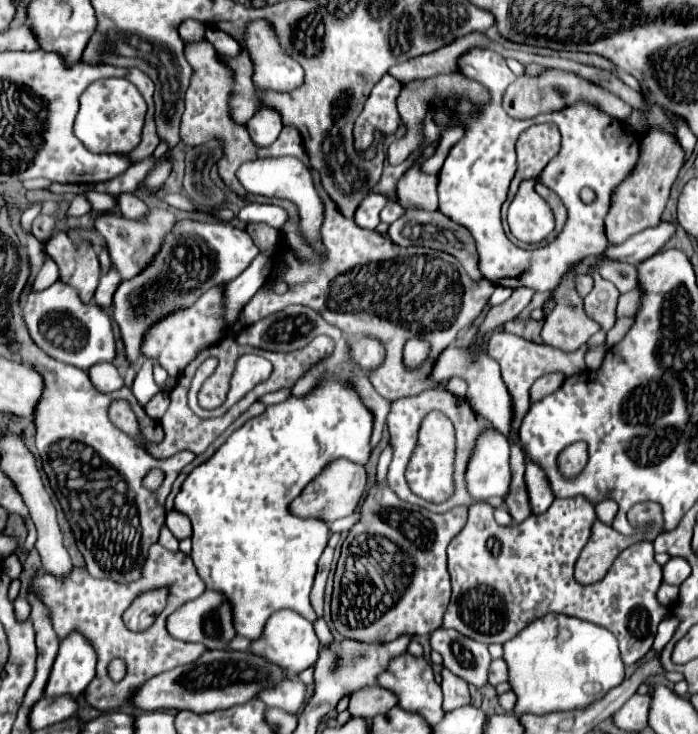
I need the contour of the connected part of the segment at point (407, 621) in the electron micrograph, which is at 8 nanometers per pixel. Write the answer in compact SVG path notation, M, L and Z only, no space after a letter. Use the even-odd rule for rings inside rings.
M388 485L372 487L360 505L360 511L362 519L350 529L334 575L332 621L336 631L342 637L352 637L356 641L394 641L400 633L408 633L408 637L432 633L442 625L442 615L450 601L446 547L464 527L468 511L456 507L448 513L436 515L428 509L400 501Z

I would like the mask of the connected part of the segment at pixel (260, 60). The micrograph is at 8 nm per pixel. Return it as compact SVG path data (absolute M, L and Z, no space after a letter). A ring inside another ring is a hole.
M264 21L250 23L246 45L254 61L254 83L264 89L274 91L292 91L302 83L302 67L286 55L272 29L268 31Z

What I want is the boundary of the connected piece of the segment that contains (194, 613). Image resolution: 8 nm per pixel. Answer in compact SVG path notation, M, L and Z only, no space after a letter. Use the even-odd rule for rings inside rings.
M204 591L198 599L188 601L168 617L168 633L180 641L202 643L208 649L226 649L236 637L236 631L232 629L232 605L224 601L222 593Z

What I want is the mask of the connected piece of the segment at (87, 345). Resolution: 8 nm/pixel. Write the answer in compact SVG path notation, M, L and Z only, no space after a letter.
M60 279L44 291L32 291L22 305L24 323L32 341L56 361L88 371L92 365L116 359L116 341L112 321L96 303L82 303L76 291Z

